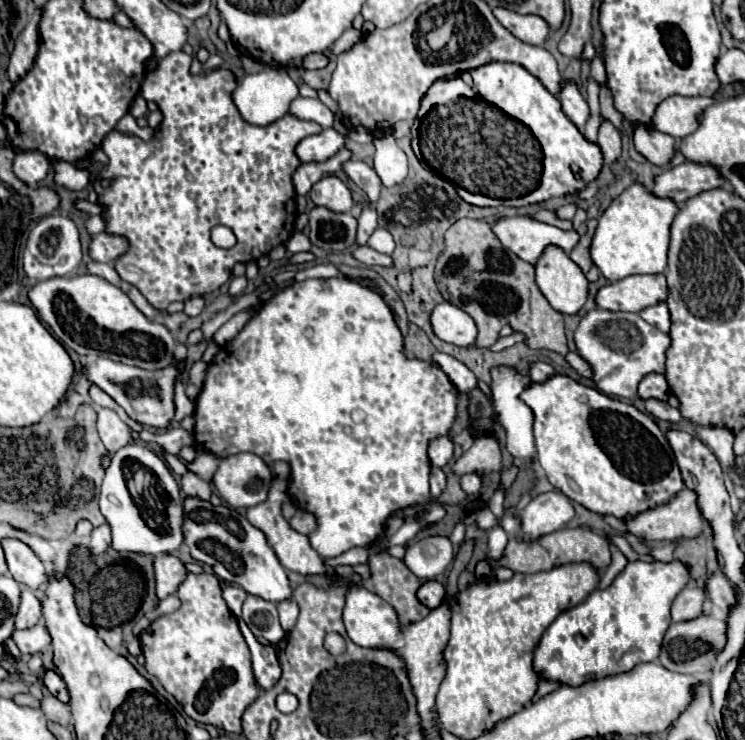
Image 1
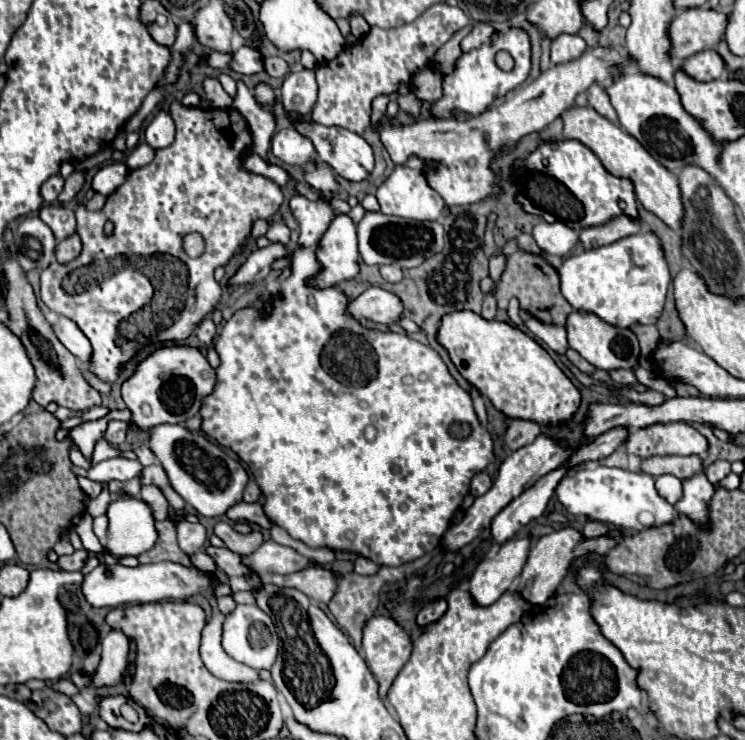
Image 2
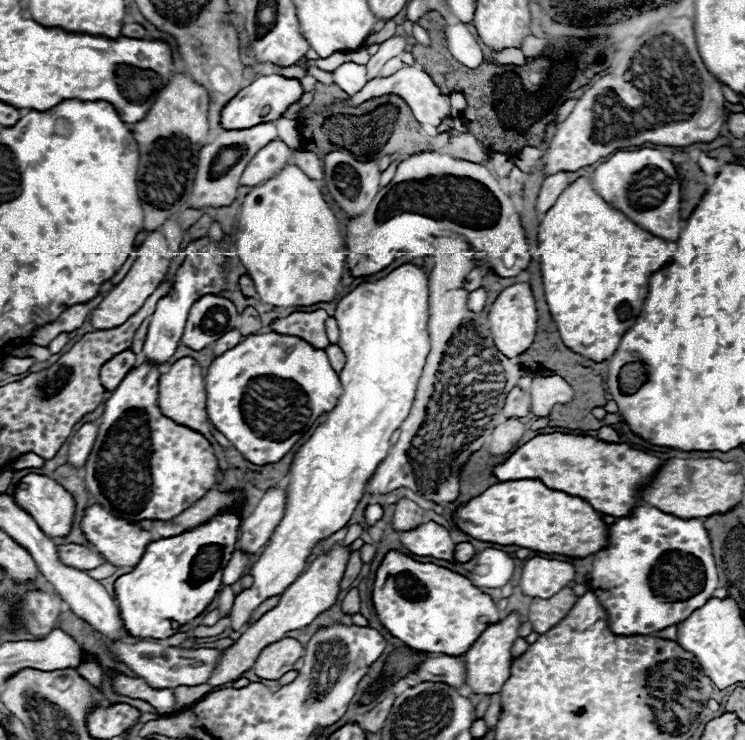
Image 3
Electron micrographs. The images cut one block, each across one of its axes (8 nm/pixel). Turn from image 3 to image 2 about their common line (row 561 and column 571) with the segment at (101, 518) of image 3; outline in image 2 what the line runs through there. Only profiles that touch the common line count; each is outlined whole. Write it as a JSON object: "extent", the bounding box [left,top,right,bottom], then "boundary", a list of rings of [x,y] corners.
{"extent":[562,106,684,230],"boundary":[[[572,106],[566,112],[562,112],[562,120],[564,120],[564,130],[562,130],[562,138],[564,140],[580,140],[584,146],[588,146],[600,158],[600,162],[604,164],[604,168],[610,174],[632,180],[636,198],[642,202],[642,206],[648,212],[658,216],[672,230],[682,228],[684,206],[682,206],[678,178],[672,172],[668,172],[634,136],[630,136],[622,128],[614,126],[606,118],[602,118],[590,106],[586,106],[586,108]]]}

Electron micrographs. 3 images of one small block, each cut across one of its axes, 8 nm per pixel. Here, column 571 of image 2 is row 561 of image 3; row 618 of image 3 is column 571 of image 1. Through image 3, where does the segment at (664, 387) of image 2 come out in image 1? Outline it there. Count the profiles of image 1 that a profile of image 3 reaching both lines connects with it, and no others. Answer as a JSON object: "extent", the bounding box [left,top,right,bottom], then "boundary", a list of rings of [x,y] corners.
{"extent":[534,246,588,314],"boundary":[[[548,246],[548,248],[544,248],[544,252],[542,252],[540,260],[534,264],[534,268],[536,268],[536,284],[554,310],[564,312],[564,314],[576,314],[584,306],[584,302],[588,298],[588,280],[586,280],[584,272],[580,270],[580,266],[570,260],[568,252],[564,252],[562,248],[556,248],[556,246]]]}

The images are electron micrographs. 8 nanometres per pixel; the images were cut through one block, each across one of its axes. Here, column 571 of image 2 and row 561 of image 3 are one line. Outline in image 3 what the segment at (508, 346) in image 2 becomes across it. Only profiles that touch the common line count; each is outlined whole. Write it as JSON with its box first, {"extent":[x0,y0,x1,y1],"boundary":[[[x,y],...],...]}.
{"extent":[372,550,500,656],"boundary":[[[400,550],[386,552],[380,562],[372,588],[372,604],[380,624],[406,646],[450,656],[464,654],[490,624],[500,620],[494,600],[472,586],[468,578],[436,564],[416,562]]]}

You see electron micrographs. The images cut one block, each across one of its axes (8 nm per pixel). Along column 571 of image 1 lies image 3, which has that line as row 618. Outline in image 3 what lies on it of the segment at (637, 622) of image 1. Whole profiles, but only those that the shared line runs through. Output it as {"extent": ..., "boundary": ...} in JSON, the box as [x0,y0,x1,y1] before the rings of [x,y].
{"extent":[590,504,720,634],"boundary":[[[640,504],[628,516],[618,518],[608,526],[608,544],[602,550],[604,558],[594,560],[590,574],[590,590],[608,610],[608,624],[614,634],[654,634],[668,626],[680,624],[696,608],[704,606],[720,586],[712,546],[702,518],[678,518],[660,512],[654,506]]]}

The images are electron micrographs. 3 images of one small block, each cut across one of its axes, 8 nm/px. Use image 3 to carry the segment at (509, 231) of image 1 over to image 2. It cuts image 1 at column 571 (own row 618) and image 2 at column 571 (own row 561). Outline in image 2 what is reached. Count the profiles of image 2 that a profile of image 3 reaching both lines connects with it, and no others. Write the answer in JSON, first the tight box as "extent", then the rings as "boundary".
{"extent":[558,234,670,328],"boundary":[[[634,234],[616,244],[584,250],[578,256],[564,260],[558,270],[562,296],[576,312],[596,314],[600,320],[616,328],[632,328],[636,324],[656,324],[664,308],[666,290],[670,284],[668,264],[660,240],[648,234]]]}

